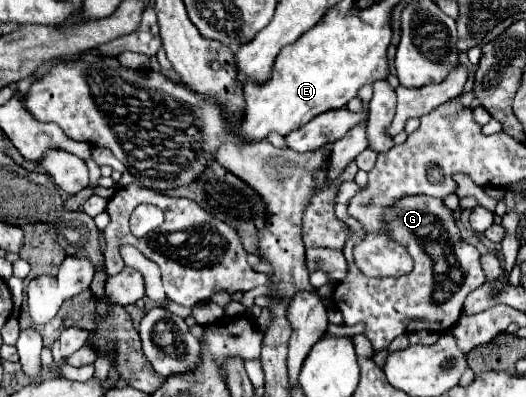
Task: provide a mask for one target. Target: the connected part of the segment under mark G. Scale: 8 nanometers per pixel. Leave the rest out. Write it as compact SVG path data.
M355 182L341 184L335 206L337 216L351 228L351 236L343 248L349 262L349 274L335 286L333 292L333 304L341 310L345 324L365 324L365 336L373 344L373 354L385 350L393 338L421 328L431 332L447 332L457 324L467 294L485 282L479 250L461 240L455 212L451 212L443 200L423 194L403 196L389 208L389 238L399 246L405 246L413 258L413 270L403 276L391 276L391 282L375 282L365 276L353 260L353 246L365 238L365 230L361 222L347 212L347 204L359 192L361 188Z

